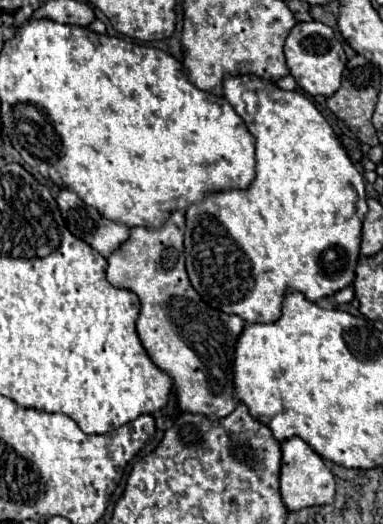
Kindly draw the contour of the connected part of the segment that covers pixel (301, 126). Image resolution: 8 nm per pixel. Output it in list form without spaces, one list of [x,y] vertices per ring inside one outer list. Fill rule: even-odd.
[[[225,76],[223,94],[255,136],[257,176],[249,190],[211,194],[187,208],[187,274],[205,302],[211,296],[227,314],[237,314],[251,324],[269,324],[279,318],[283,298],[289,292],[301,292],[309,302],[317,302],[351,286],[359,260],[361,224],[367,214],[365,180],[351,164],[333,128],[303,94],[285,92],[259,76]],[[245,90],[253,90],[259,96],[255,114],[245,112],[245,102],[241,100]]]

